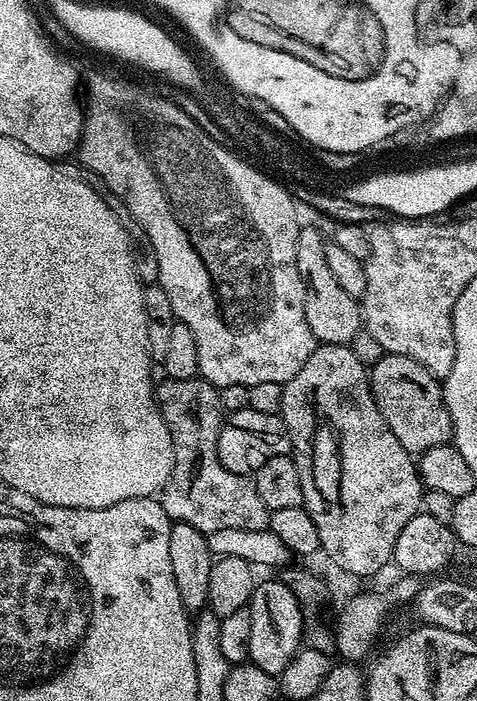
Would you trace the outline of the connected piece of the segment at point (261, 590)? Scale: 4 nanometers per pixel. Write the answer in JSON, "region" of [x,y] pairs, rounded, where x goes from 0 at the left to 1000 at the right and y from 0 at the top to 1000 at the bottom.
{"region":[[[585,825],[547,826],[528,843],[524,870],[524,927],[520,942],[560,961],[585,966],[600,950],[633,924],[637,906],[637,877],[625,864],[625,853]]]}

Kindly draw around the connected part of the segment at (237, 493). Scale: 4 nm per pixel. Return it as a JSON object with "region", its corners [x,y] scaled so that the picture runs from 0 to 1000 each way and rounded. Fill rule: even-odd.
{"region":[[[413,539],[338,542],[323,558],[335,592],[358,602],[361,633],[369,638],[361,675],[340,698],[340,718],[352,738],[430,762],[463,755],[560,755],[566,732],[549,710],[541,710],[535,689],[520,679],[474,670],[457,653],[457,619],[474,598],[461,578],[461,555],[438,542]]]}

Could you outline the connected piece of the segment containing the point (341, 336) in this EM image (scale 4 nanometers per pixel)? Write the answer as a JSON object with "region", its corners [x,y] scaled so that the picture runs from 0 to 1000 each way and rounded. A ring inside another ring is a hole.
{"region":[[[631,324],[625,334],[625,391],[637,398],[637,418],[642,419],[642,465],[658,476],[671,491],[725,491],[736,492],[738,484],[759,472],[759,439],[717,408],[692,387],[683,375],[681,351],[683,337],[662,325]]]}

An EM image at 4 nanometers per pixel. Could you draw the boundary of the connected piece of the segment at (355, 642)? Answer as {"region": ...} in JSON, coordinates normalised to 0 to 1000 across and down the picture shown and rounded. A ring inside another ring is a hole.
{"region":[[[828,800],[801,807],[801,812],[788,816],[786,823],[790,826],[818,825],[818,827],[801,842],[742,849],[723,862],[704,890],[700,889],[702,932],[715,943],[757,946],[755,942],[763,940],[782,924],[813,873],[826,864],[839,864],[851,859],[866,860],[893,835],[887,823],[849,816]]]}

